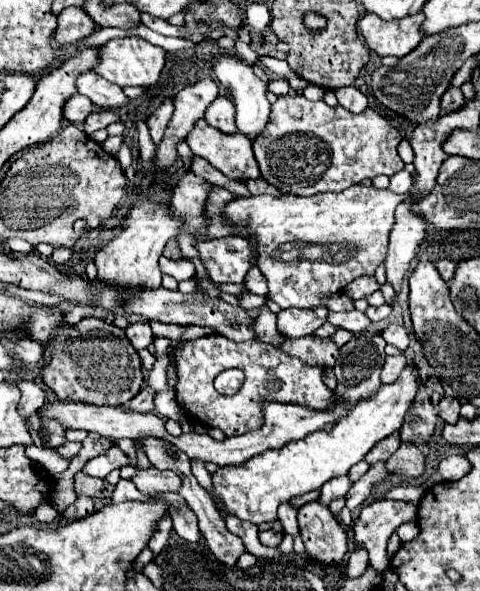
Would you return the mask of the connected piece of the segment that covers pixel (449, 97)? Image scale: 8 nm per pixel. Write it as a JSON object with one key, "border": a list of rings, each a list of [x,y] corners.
{"border":[[[448,87],[442,95],[442,111],[456,111],[464,105],[464,95],[458,87]]]}

